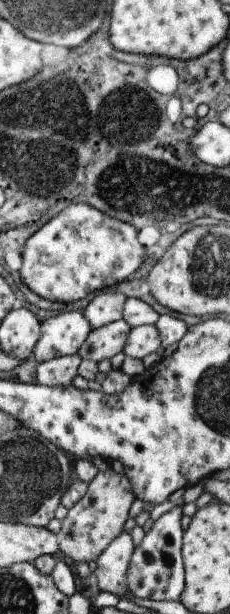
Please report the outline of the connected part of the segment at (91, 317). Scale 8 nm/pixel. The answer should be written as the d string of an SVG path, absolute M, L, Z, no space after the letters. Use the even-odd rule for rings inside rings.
M99 293L85 308L82 316L87 320L91 329L97 329L105 324L122 319L124 301L123 294Z

